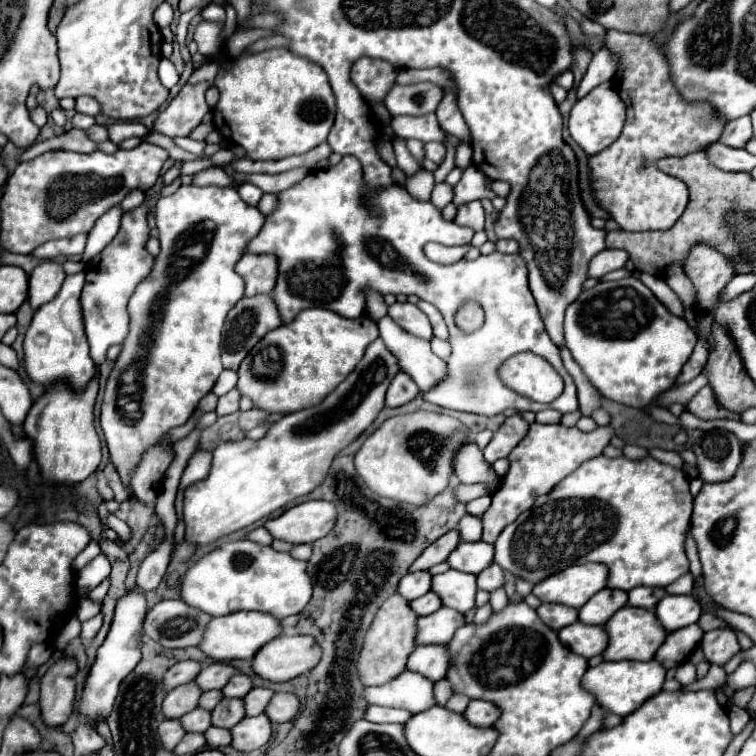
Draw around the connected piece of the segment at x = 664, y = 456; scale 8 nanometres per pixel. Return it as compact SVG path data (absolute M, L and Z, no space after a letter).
M651 449L649 451L653 459L665 463L665 465L671 465L671 467L683 467L683 459L677 451L663 451L663 449Z

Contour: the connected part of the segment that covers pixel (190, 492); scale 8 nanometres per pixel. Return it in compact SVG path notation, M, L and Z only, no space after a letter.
M375 339L357 369L321 405L285 415L263 439L253 441L243 437L237 441L221 441L213 451L213 465L207 479L185 489L185 541L191 545L215 543L319 487L335 455L375 421L383 409L391 377L397 371L399 363L395 357L387 353L381 339Z

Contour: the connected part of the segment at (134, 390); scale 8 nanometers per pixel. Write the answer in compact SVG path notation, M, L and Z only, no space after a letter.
M181 185L177 193L169 195L169 197L161 197L157 201L157 229L159 229L159 241L161 241L161 253L155 257L155 267L151 271L151 275L135 289L127 311L131 315L131 331L127 341L123 343L123 351L119 355L119 359L115 361L115 367L107 379L107 387L105 387L105 395L103 395L103 405L101 405L101 429L105 433L107 439L107 447L111 453L111 461L121 477L121 483L127 487L129 491L129 499L133 499L133 489L131 489L131 473L133 469L139 465L141 457L147 453L147 449L151 445L155 445L155 441L159 441L171 427L175 425L185 425L187 419L191 417L191 413L195 411L197 403L213 389L217 377L223 371L223 363L221 363L221 331L223 331L223 323L225 317L229 313L229 309L243 297L243 279L235 273L235 265L237 261L243 257L247 243L255 237L255 233L261 231L265 223L265 215L257 209L247 205L239 193L233 187L197 187L197 185Z

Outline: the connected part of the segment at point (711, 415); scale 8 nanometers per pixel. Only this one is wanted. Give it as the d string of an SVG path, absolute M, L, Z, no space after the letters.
M705 385L689 403L687 403L687 411L691 411L693 415L697 415L699 419L733 419L739 421L741 415L733 413L729 409L725 409L723 405L717 403L715 393L709 385Z

